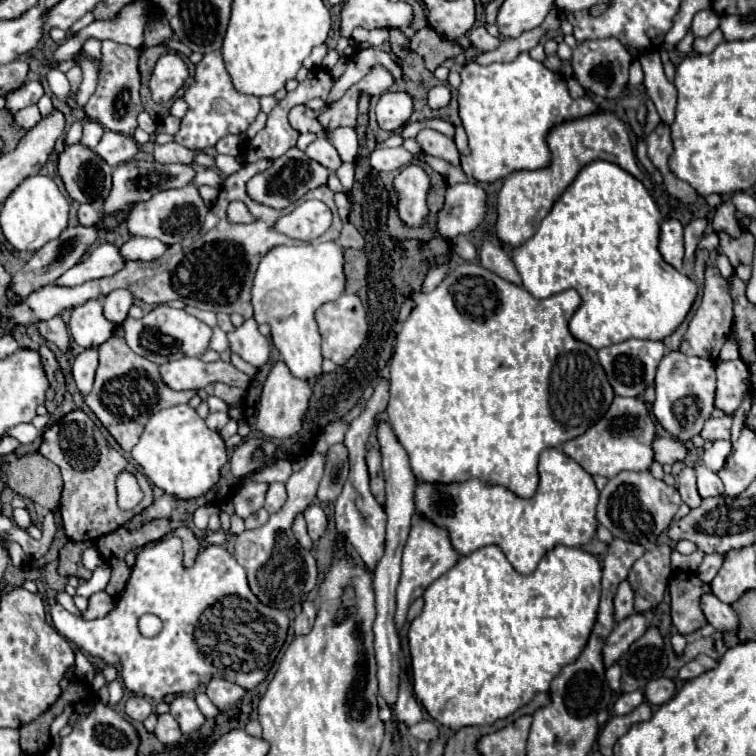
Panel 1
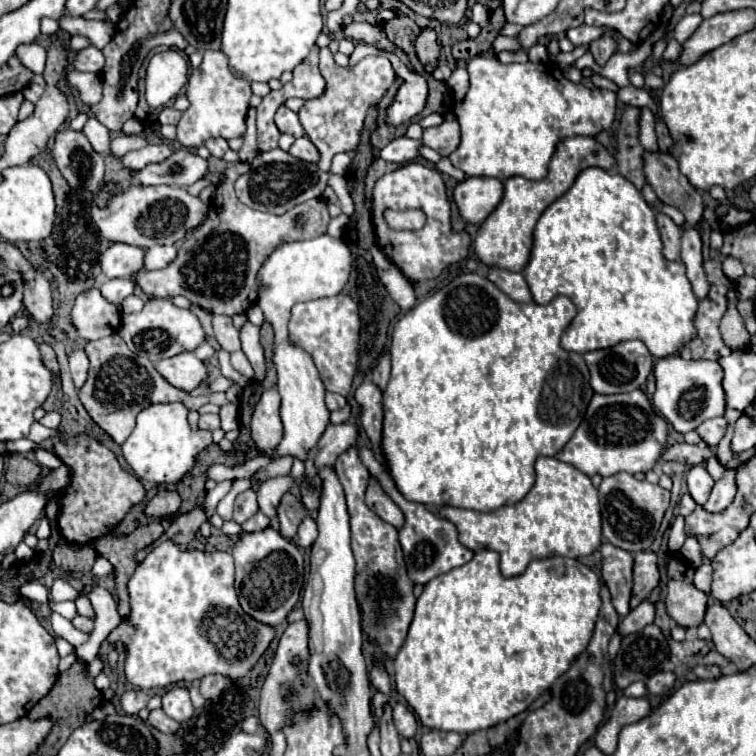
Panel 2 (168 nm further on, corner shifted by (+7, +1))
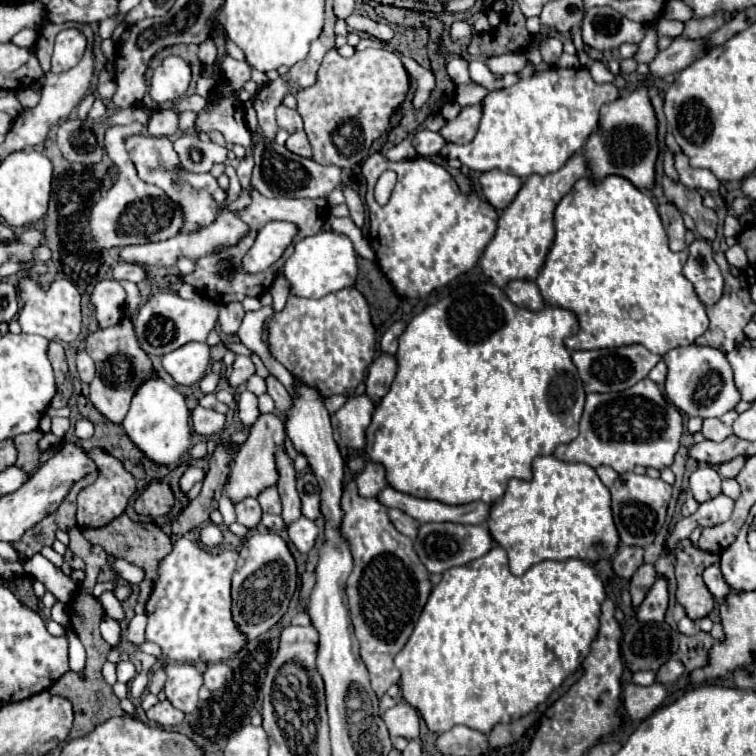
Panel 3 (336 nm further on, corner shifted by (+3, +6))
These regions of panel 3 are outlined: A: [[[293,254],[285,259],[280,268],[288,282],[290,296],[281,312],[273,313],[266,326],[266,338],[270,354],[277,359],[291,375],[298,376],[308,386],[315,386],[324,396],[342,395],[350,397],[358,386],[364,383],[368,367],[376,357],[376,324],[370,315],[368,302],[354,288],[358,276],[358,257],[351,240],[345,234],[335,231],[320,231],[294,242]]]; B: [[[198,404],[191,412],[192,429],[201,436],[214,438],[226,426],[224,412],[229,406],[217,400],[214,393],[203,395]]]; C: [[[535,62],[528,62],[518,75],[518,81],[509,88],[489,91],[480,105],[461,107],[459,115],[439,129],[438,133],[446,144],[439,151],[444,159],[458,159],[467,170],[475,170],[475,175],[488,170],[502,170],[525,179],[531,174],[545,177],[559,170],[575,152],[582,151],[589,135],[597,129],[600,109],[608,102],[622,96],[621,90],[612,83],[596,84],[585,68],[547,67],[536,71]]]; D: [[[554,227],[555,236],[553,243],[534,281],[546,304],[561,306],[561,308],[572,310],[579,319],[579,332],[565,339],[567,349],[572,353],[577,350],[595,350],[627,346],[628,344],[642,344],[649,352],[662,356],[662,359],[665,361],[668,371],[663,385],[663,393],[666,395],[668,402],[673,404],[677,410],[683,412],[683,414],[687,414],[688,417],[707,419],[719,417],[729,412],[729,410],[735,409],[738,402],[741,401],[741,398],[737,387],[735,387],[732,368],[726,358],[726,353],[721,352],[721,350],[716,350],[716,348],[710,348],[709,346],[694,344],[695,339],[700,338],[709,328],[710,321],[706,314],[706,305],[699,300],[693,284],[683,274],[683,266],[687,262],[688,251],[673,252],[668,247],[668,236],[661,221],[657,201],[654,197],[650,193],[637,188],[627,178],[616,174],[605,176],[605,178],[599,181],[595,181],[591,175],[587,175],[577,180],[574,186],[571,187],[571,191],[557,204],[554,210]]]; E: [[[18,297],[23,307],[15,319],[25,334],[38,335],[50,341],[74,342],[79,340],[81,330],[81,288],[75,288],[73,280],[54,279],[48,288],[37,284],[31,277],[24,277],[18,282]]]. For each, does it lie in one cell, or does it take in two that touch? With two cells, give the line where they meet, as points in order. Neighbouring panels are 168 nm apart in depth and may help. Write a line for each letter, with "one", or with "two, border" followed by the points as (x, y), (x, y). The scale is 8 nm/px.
A: two, border (353, 287), (343, 287), (317, 298), (299, 297), (296, 294), (290, 295)
B: two, border (199, 405), (211, 408), (223, 412)
C: two, border (480, 105), (481, 116), (476, 134), (466, 143), (460, 144), (451, 141), (446, 143)
D: two, border (693, 343), (673, 347), (662, 357)
E: one

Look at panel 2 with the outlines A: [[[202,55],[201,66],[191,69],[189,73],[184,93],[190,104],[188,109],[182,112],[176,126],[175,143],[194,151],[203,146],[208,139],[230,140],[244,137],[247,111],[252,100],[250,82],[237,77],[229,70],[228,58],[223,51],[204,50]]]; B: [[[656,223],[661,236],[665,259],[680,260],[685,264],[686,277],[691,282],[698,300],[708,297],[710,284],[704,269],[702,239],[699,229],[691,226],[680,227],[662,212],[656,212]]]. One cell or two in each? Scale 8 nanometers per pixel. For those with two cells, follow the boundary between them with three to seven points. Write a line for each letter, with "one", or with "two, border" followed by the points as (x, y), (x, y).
A: one
B: two, border (683, 227), (679, 243), (680, 259)

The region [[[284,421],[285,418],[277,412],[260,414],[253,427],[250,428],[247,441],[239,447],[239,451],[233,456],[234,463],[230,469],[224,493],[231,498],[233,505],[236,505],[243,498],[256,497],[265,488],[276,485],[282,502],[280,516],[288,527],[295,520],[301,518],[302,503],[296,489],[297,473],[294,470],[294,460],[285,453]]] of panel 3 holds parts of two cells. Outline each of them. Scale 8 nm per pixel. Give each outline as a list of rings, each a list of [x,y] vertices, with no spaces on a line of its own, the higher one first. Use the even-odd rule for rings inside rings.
[[[275,412],[272,414],[260,414],[253,427],[250,428],[247,441],[239,447],[237,454],[233,456],[233,467],[230,469],[224,493],[231,498],[236,505],[243,498],[256,497],[262,490],[276,485],[279,474],[277,469],[278,451],[285,452],[286,430],[285,418]]]
[[[278,451],[277,469],[279,478],[276,482],[278,493],[282,502],[282,513],[280,516],[285,521],[286,527],[302,516],[301,498],[296,489],[297,473],[294,470],[292,458],[284,451]]]

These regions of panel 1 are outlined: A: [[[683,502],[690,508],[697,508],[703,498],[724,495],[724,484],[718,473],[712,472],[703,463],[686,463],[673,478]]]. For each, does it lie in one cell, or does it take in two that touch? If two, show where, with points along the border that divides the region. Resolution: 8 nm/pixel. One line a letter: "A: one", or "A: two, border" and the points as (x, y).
A: two, border (695, 464), (697, 491), (702, 498)

